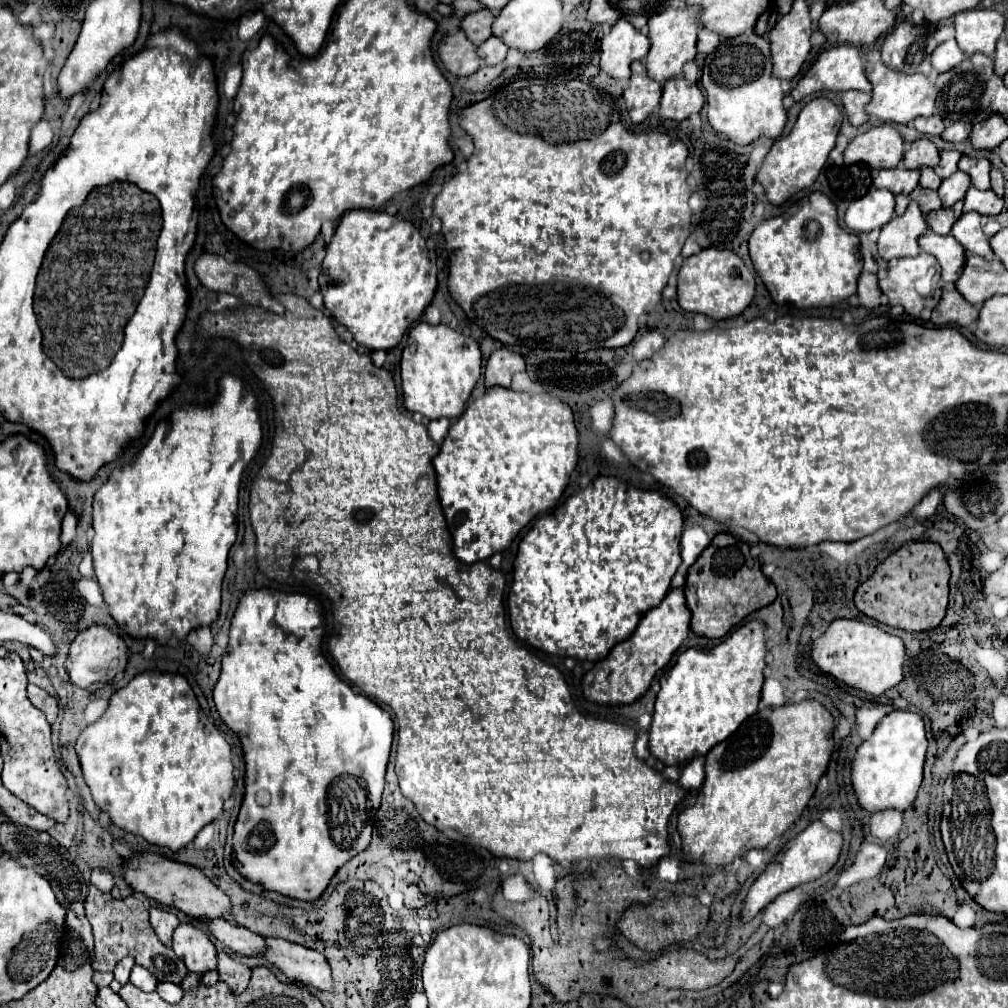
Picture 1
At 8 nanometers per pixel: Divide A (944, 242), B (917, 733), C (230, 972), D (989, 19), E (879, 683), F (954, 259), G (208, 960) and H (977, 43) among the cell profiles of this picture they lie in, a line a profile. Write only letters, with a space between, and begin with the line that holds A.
A F
B
C
D H
E
G

